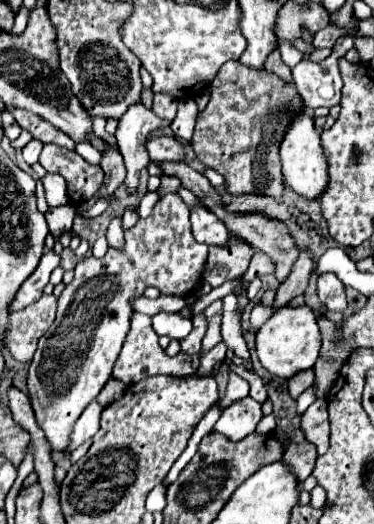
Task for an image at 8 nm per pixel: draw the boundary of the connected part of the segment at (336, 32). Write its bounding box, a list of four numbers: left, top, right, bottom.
[313,24,349,48]

